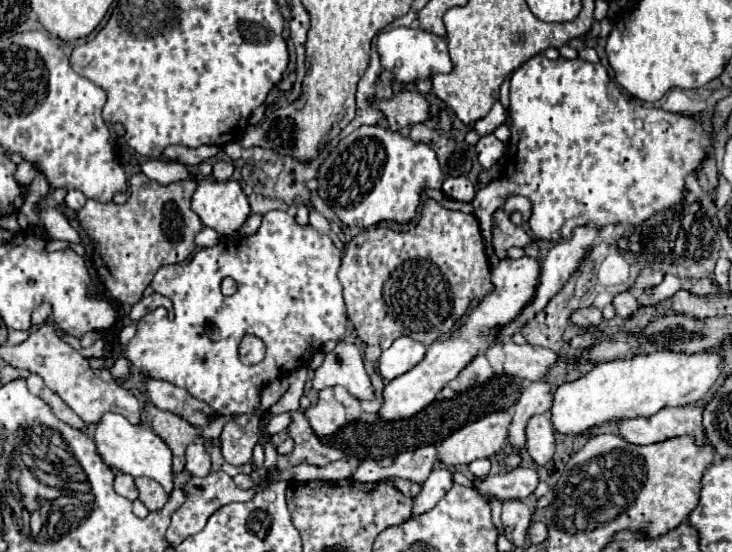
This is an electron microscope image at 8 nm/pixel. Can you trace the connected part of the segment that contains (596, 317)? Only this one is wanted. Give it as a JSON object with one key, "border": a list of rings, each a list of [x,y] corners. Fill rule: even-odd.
{"border":[[[588,307],[588,309],[578,309],[572,313],[572,321],[578,329],[588,331],[588,329],[596,329],[602,323],[602,311],[598,311],[596,307]]]}

